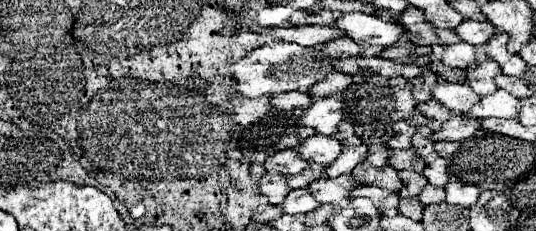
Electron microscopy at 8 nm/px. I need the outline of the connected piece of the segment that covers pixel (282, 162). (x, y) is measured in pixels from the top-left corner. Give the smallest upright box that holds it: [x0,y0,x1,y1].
[264,148,310,176]

